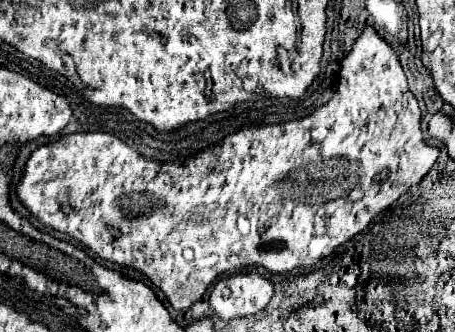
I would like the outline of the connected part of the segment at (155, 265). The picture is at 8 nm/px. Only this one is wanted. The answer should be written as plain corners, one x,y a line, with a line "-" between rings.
365,29
363,35
355,41
351,53
343,61
343,71
341,71
337,93
321,109
317,109
315,113
311,113
309,117
299,119
299,121
243,127
237,133
231,133
219,145
209,147
207,151
201,151
201,153
197,153
199,157
193,155
193,157
187,157
181,161
161,163
161,161
153,161
153,159
139,155
129,145
125,147
125,153
121,153
121,139
111,135
111,133
71,133
71,135
65,135
65,137
49,143
49,145
41,145
37,151
31,153
31,157
25,165
23,181
19,183
17,193
19,193
19,199
29,207
29,211
39,221
43,221
47,227
61,231
61,233
69,235
71,239
87,245
101,259
107,259
107,261
113,261
113,263
119,263
119,265
125,265
125,267
131,267
131,269
145,273
151,279
151,283
157,285
165,293
167,301
175,309
185,311
195,301
199,301
203,297
207,287
219,275
231,273
235,269
263,265
271,273
283,273
283,271
291,271
295,267
317,265
321,261
321,257
331,255
339,245
343,245
345,241
349,241
351,237
361,233
377,213
387,209
411,185
417,185
429,173
429,169
433,167
433,163
439,157
439,149
431,147
423,141
421,109
419,109
415,95
409,91
407,77
399,65
395,51
373,29

